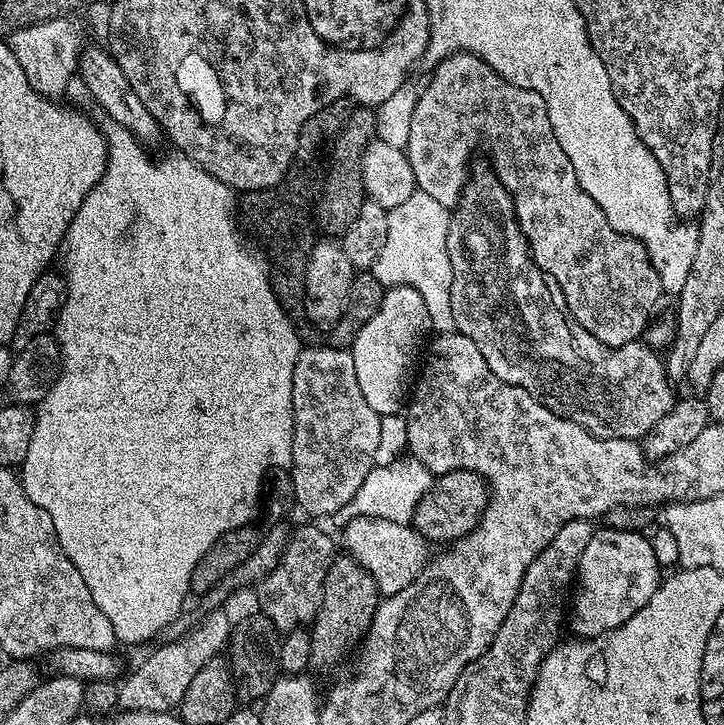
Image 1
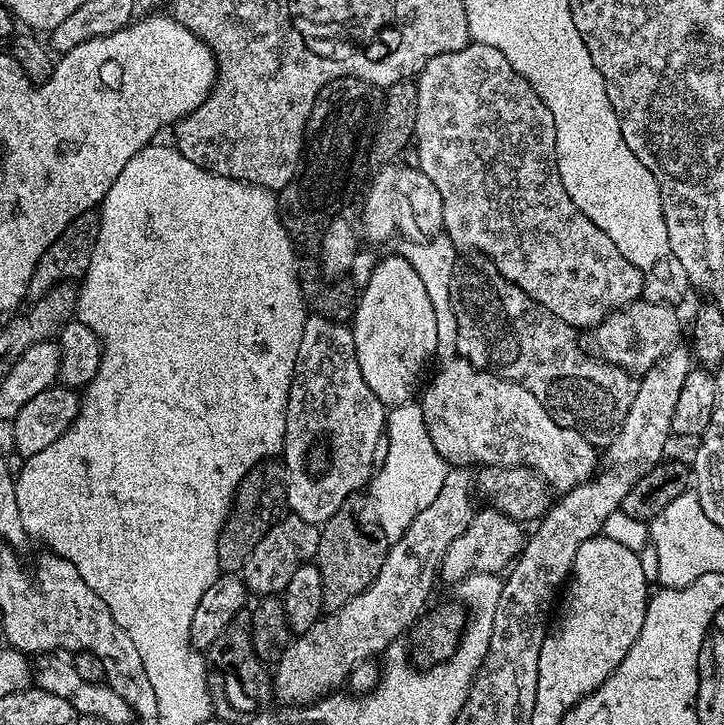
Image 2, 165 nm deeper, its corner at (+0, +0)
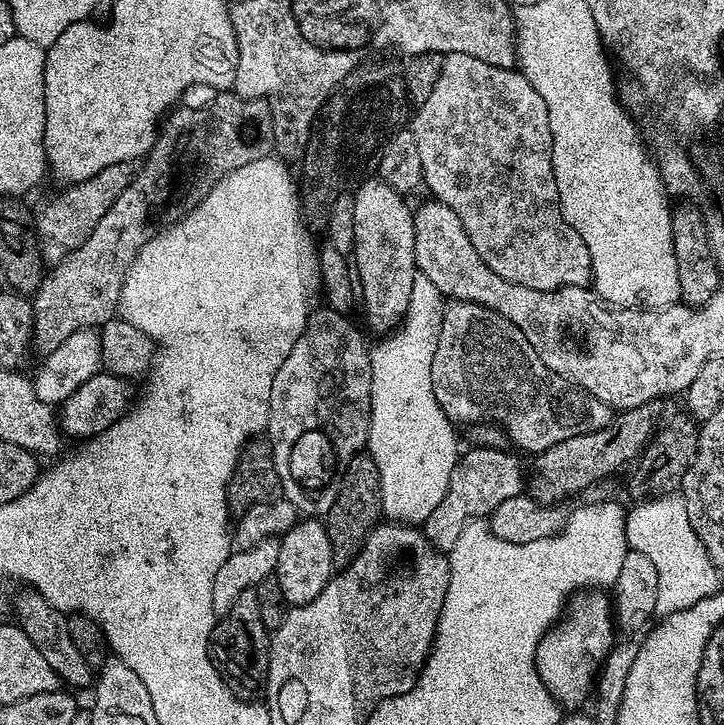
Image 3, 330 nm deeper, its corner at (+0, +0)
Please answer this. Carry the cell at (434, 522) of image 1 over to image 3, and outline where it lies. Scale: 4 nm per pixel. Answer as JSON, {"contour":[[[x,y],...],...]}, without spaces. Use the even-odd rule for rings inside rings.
{"contour":[[[651,400],[649,404],[637,408],[617,411],[612,421],[602,430],[594,430],[590,434],[574,434],[574,438],[566,438],[539,453],[535,457],[536,473],[533,476],[531,473],[526,484],[532,499],[539,504],[556,506],[564,502],[560,500],[567,496],[576,496],[579,492],[586,491],[591,484],[614,475],[619,468],[627,469],[656,435],[658,425],[665,415],[662,405],[660,400]]]}

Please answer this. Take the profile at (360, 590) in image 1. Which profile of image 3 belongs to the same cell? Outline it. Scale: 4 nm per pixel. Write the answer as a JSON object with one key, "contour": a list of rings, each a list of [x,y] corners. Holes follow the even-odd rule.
{"contour":[[[367,454],[355,456],[350,466],[346,466],[338,498],[334,498],[334,506],[326,514],[330,546],[337,561],[347,562],[359,554],[364,539],[381,523],[383,511],[382,486],[378,466],[374,466],[374,458]]]}

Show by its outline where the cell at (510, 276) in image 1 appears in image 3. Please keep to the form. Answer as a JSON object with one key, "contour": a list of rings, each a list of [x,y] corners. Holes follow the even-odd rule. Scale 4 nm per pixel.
{"contour":[[[449,299],[444,305],[438,351],[434,354],[434,366],[430,366],[430,382],[434,386],[434,398],[453,425],[476,426],[481,422],[495,422],[504,429],[507,439],[517,444],[515,447],[521,453],[539,454],[566,438],[574,438],[574,434],[602,430],[614,415],[606,402],[551,372],[540,361],[538,354],[534,354],[534,346],[526,342],[526,334],[522,334],[514,322],[502,318],[502,314],[486,306],[465,300]]]}

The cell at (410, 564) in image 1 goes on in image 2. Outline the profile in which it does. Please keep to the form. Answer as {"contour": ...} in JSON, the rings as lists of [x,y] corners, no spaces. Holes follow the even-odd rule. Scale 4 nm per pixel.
{"contour":[[[487,506],[481,507],[473,515],[470,526],[450,542],[444,561],[440,564],[439,579],[444,580],[449,586],[455,586],[468,576],[476,572],[490,572],[500,574],[505,571],[519,556],[524,548],[526,532],[523,532],[521,521],[511,520],[506,514],[502,514]]]}

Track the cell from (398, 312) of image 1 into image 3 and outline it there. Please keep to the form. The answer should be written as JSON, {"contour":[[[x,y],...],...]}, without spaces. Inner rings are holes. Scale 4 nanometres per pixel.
{"contour":[[[379,178],[365,179],[352,196],[354,246],[350,256],[354,261],[354,276],[358,281],[359,295],[364,295],[368,324],[377,328],[380,334],[395,329],[404,319],[410,306],[414,274],[418,270],[414,258],[413,209],[410,204],[408,208],[404,200],[407,199],[401,193],[395,192],[385,180]]]}

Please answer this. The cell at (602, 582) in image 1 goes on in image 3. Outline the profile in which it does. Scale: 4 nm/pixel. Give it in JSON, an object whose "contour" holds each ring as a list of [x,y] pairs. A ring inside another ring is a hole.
{"contour":[[[588,590],[577,595],[563,619],[549,628],[538,642],[536,669],[546,690],[562,706],[580,704],[587,696],[589,699],[604,660],[613,644],[617,643],[618,625],[614,619],[613,601],[604,595],[600,590]]]}

